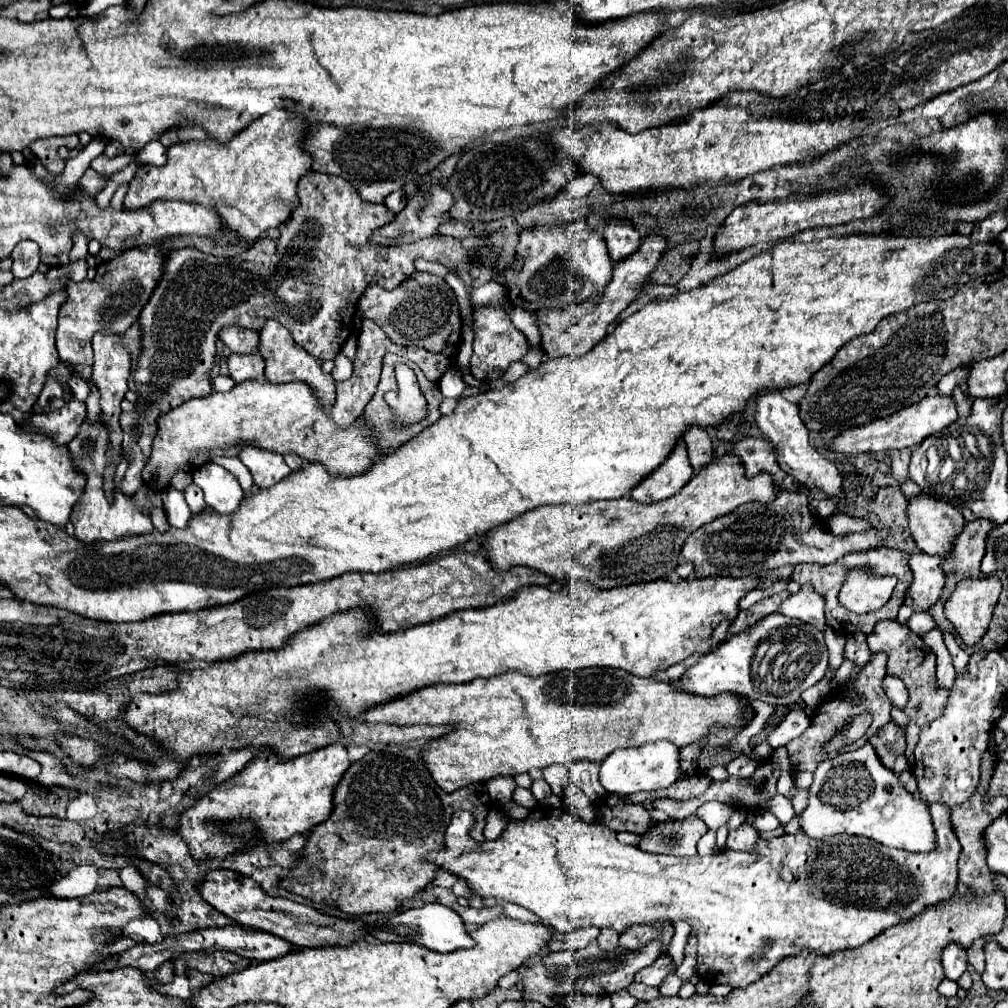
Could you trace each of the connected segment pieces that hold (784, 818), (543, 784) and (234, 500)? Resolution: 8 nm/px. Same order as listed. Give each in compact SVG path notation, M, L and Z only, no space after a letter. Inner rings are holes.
M776 794L774 798L772 798L772 814L780 820L780 824L788 824L790 820L792 820L792 816L794 816L794 808L792 808L792 804L790 804L790 800L788 798L784 798L784 796L780 796L780 794Z
M542 778L534 780L534 782L532 782L532 794L536 796L538 802L542 802L546 796L550 796L550 786L548 786L548 782L542 780Z
M208 462L192 474L194 482L202 488L206 504L220 514L234 514L244 498L244 490L240 488L234 474L226 468Z

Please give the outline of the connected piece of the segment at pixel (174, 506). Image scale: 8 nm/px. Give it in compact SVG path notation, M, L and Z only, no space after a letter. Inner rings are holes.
M168 486L168 490L162 492L162 500L164 500L164 512L166 512L168 522L174 528L186 528L192 518L192 512L184 500L184 494L178 492L176 488Z

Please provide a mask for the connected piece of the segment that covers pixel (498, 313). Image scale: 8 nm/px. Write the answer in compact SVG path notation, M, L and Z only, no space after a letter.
M476 308L474 312L474 354L470 360L472 376L482 382L492 382L502 376L502 372L528 352L526 336L514 328L508 314L500 308Z

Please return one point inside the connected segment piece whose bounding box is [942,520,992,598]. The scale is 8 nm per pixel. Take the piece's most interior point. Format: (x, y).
(965, 561)

